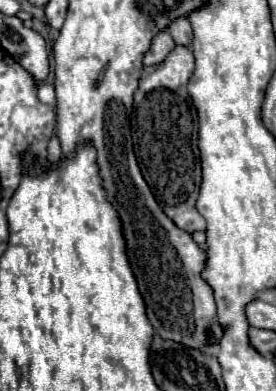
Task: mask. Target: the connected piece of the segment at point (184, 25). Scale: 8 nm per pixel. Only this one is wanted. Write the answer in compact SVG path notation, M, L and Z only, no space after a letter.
M182 16L182 20L174 20L174 24L170 24L168 32L176 44L182 44L182 46L192 44L192 28L190 28L190 22L186 16Z

